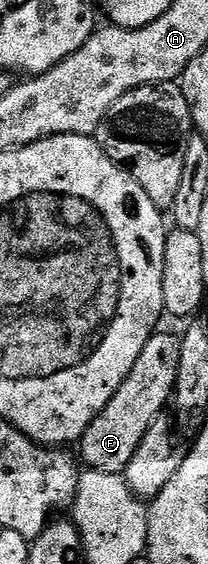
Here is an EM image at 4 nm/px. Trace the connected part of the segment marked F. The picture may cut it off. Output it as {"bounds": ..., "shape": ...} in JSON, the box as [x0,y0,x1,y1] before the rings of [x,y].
{"bounds":[78,334,180,473],"shape":[[[154,334],[132,372],[122,386],[110,398],[110,402],[90,422],[90,426],[78,441],[78,456],[93,472],[123,473],[132,463],[136,451],[146,438],[152,424],[161,419],[160,411],[173,399],[180,362],[180,340],[172,336]]]}

